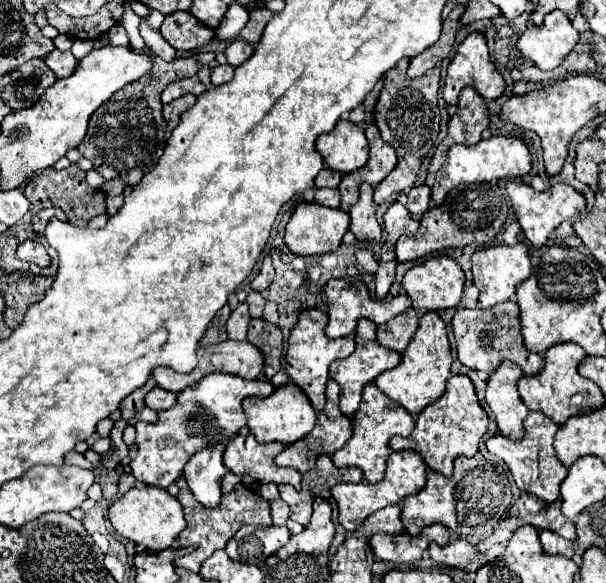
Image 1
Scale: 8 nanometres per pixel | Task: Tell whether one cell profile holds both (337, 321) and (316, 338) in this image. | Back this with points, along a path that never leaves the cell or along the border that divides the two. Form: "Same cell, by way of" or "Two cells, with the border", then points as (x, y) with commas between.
Two cells, with the border (327, 313), (327, 325), (325, 328), (325, 332), (326, 335), (330, 337), (330, 339), (354, 337)

